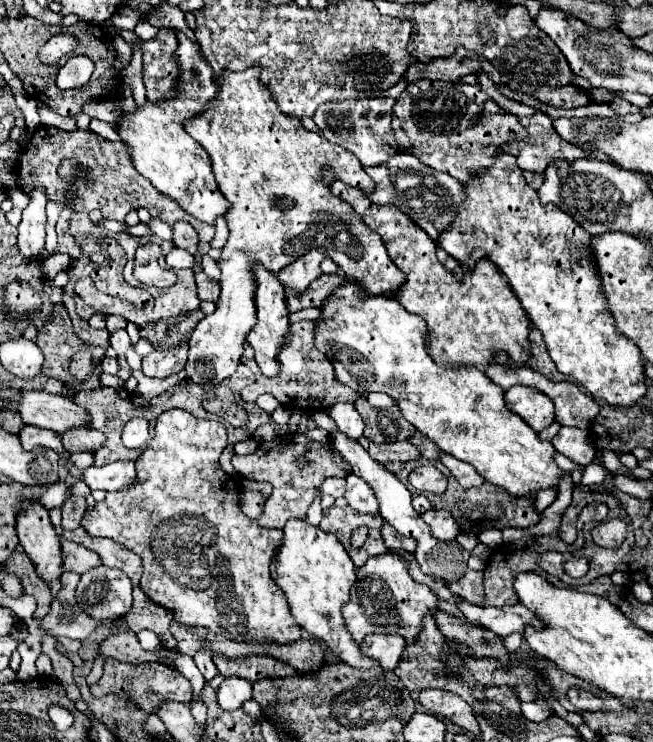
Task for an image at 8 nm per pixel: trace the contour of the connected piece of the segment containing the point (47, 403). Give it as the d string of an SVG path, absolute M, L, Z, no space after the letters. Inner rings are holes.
M19 390L19 416L25 424L53 432L65 432L67 428L89 422L87 412L73 400L43 390Z

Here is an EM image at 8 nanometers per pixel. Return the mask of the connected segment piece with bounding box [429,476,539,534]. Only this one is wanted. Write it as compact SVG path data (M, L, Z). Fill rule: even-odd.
M451 476L449 488L441 496L429 496L429 500L431 500L433 508L449 510L455 516L455 520L459 522L461 532L465 532L465 534L481 534L483 530L487 530L491 526L495 526L495 528L505 528L505 526L527 528L539 520L539 514L533 510L535 498L515 498L515 496L503 492L503 488L495 488L487 482L481 488L463 490L459 486L459 482Z

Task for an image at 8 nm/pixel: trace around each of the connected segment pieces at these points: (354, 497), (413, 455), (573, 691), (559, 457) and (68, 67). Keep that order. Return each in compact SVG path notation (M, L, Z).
M355 474L347 476L345 500L357 512L363 512L363 514L379 512L379 502L375 500L375 494L373 494L371 486L365 480L359 480L359 476L355 476Z
M361 436L359 444L379 464L387 464L387 462L409 462L409 460L417 460L419 458L419 450L413 444L409 444L409 442L399 442L399 444L371 444L371 440L367 440L365 436Z
M569 688L567 692L567 698L573 706L577 706L577 710L599 710L603 706L603 700L593 694L593 692L587 692L587 690L581 690L581 688Z
M558 452L555 453L555 461L559 468L567 473L571 473L574 470L579 470L579 472L583 472L583 470L585 470L585 466L575 464L573 461L569 460L567 457Z
M69 56L69 60L65 62L65 66L61 66L57 72L57 86L61 90L65 88L77 88L83 86L89 76L93 74L93 60L89 56Z

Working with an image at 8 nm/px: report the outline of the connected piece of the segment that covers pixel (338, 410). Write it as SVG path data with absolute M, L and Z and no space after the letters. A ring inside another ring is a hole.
M339 402L339 404L333 404L327 412L335 424L339 426L339 430L349 436L349 438L359 438L363 434L363 418L359 416L359 412L355 410L355 406L351 402Z

